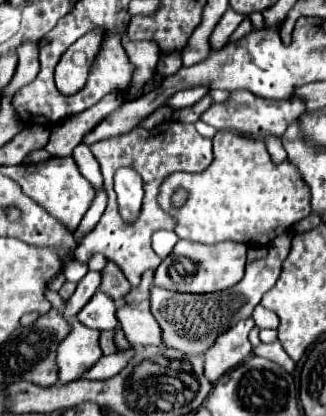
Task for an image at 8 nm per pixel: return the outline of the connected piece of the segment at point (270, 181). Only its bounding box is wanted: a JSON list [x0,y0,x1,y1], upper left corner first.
[158,132,310,246]

